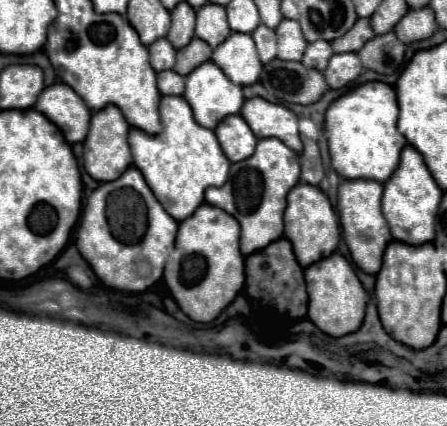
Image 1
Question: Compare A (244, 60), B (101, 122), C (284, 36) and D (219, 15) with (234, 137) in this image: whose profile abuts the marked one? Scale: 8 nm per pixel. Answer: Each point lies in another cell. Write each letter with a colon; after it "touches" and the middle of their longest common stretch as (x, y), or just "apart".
A: apart
B: apart
C: apart
D: apart

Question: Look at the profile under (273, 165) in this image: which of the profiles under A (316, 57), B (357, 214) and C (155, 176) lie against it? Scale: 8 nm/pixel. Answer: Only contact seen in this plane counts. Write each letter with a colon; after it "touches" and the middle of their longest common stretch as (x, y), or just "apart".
A: apart
B: apart
C: touches (217, 186)

